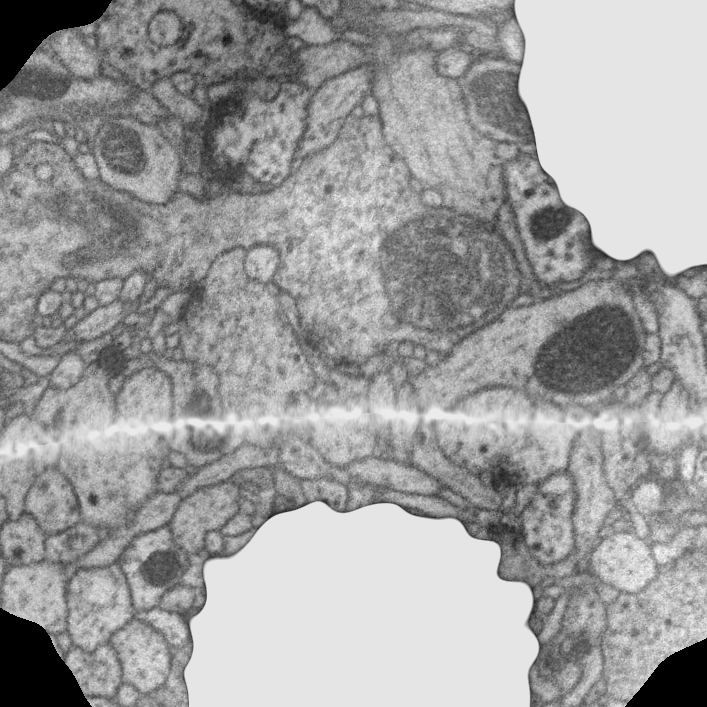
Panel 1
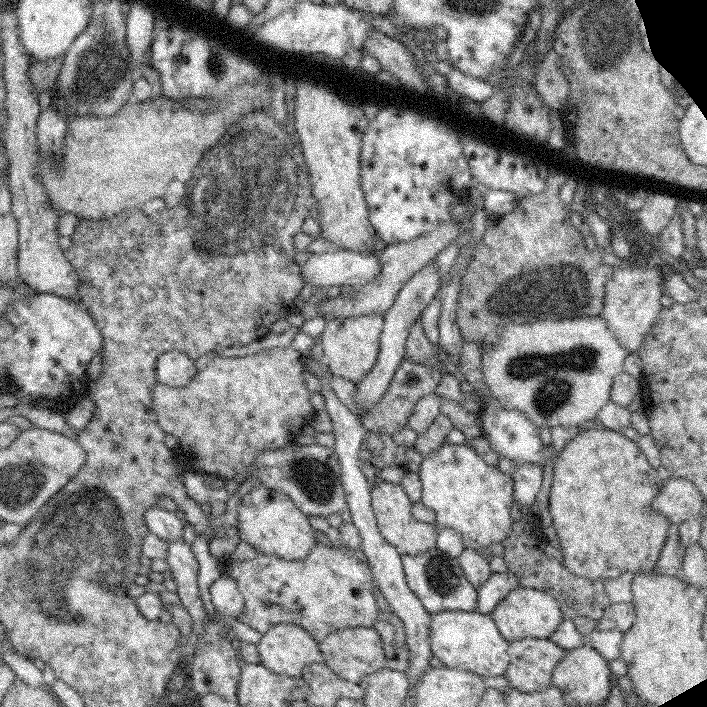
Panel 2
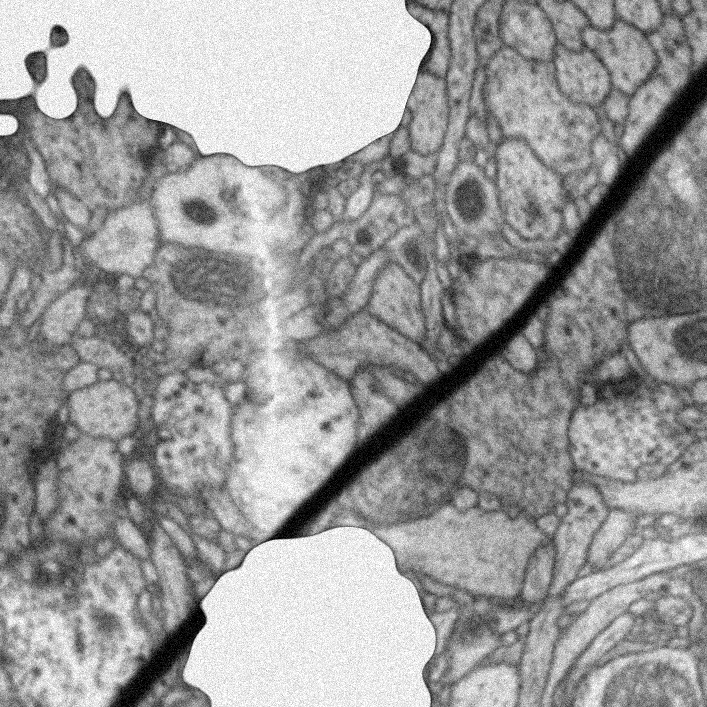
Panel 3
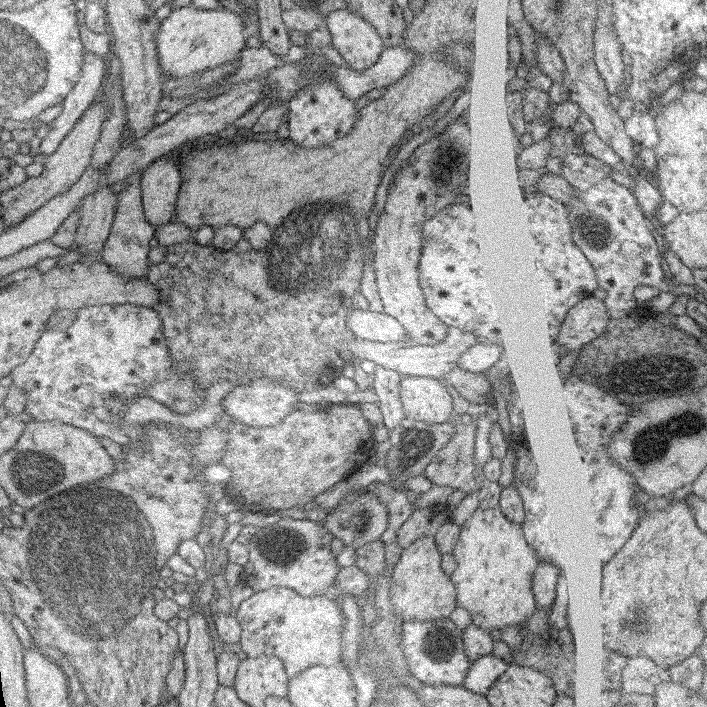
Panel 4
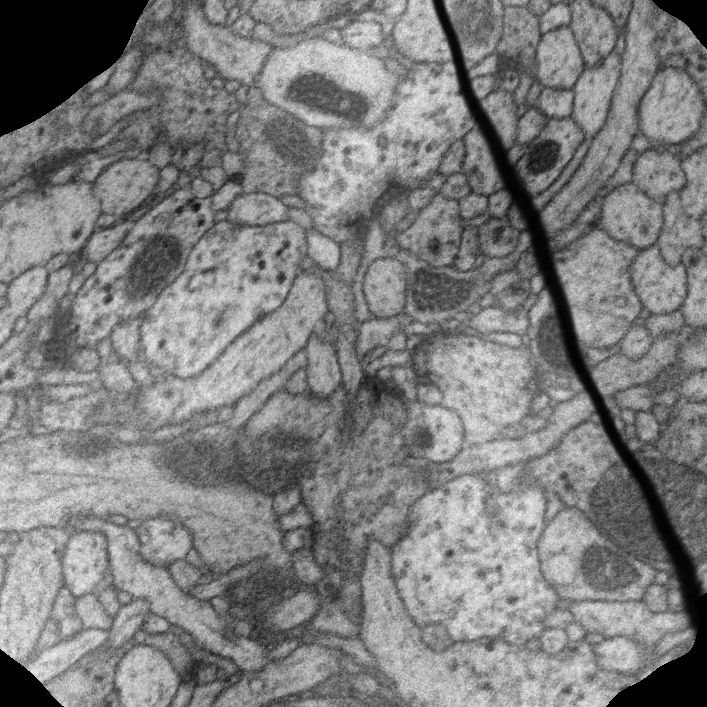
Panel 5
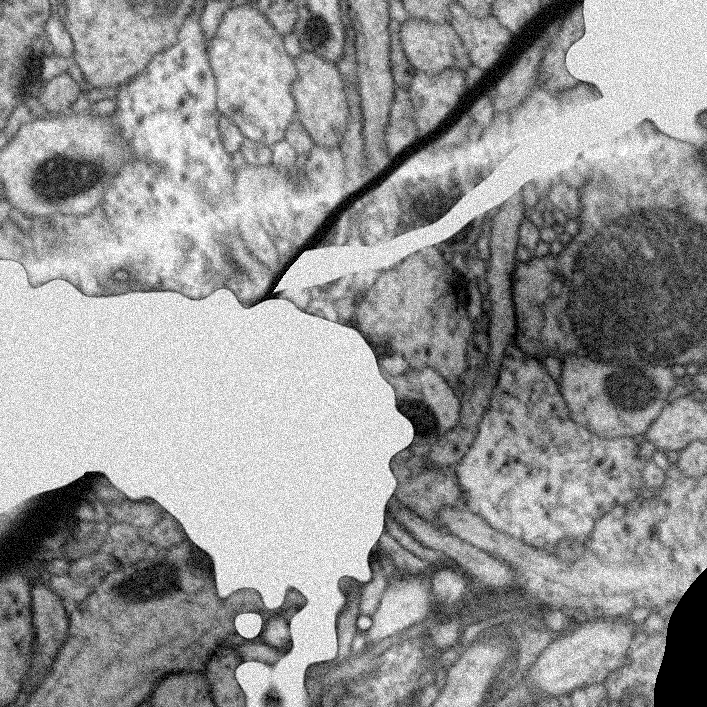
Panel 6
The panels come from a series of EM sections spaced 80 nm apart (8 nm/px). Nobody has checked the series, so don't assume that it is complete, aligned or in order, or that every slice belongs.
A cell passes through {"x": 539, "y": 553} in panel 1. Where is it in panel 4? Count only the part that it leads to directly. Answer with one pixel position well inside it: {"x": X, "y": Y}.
{"x": 608, "y": 226}

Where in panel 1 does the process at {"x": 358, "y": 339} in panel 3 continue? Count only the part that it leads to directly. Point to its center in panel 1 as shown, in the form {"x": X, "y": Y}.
{"x": 426, "y": 455}

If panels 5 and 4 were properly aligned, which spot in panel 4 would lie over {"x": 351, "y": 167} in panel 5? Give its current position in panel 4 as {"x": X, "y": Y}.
{"x": 590, "y": 412}

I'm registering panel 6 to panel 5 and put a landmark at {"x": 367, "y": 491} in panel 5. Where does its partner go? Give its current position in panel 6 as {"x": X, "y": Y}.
{"x": 412, "y": 487}

